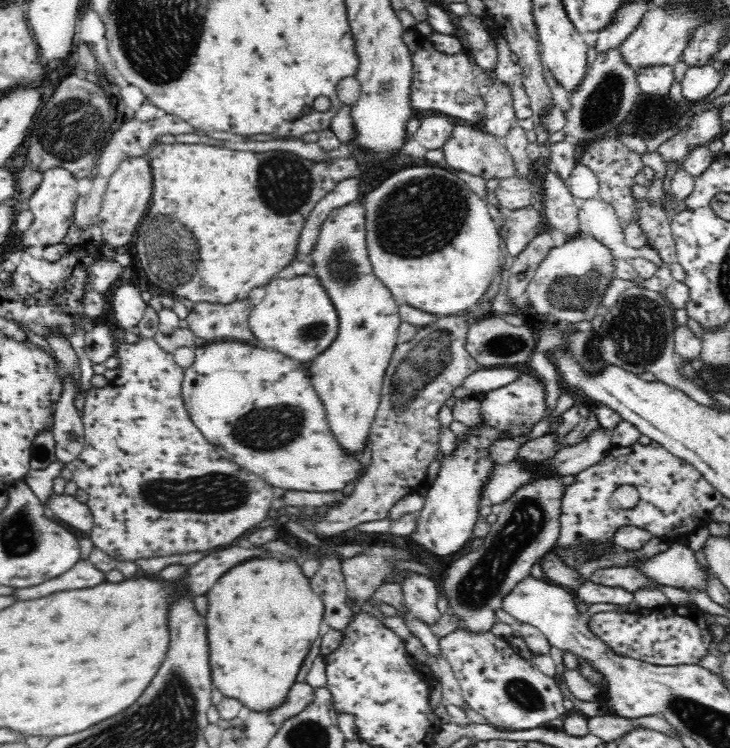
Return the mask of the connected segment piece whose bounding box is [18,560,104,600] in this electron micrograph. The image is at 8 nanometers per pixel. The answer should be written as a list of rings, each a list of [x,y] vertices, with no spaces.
[[[88,560],[78,562],[74,568],[70,568],[64,576],[48,580],[44,584],[38,584],[34,588],[24,588],[18,592],[18,596],[22,600],[30,600],[30,598],[42,598],[46,594],[58,592],[58,590],[74,590],[74,588],[88,588],[88,586],[96,586],[104,582],[104,574],[100,570],[96,570]]]

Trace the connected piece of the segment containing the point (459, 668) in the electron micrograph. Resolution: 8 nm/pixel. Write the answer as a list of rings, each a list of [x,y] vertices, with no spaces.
[[[460,628],[450,634],[439,637],[443,659],[453,670],[454,678],[460,683],[462,696],[469,704],[469,708],[483,717],[490,724],[500,729],[532,730],[547,726],[551,720],[564,716],[566,709],[558,685],[554,679],[544,674],[531,660],[524,659],[510,647],[507,638],[495,636],[490,632],[473,632]]]

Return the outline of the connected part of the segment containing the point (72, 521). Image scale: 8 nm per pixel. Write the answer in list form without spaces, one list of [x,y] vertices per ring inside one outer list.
[[[54,493],[46,500],[46,511],[51,517],[56,517],[82,532],[90,533],[94,527],[92,512],[76,496]]]

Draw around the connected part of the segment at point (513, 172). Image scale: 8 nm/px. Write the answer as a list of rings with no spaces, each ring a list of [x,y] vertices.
[[[454,126],[453,138],[444,146],[445,160],[443,165],[451,170],[464,170],[476,176],[481,176],[485,181],[506,180],[520,176],[516,163],[510,152],[502,144],[502,141],[494,138],[491,134],[486,134],[479,126]]]

